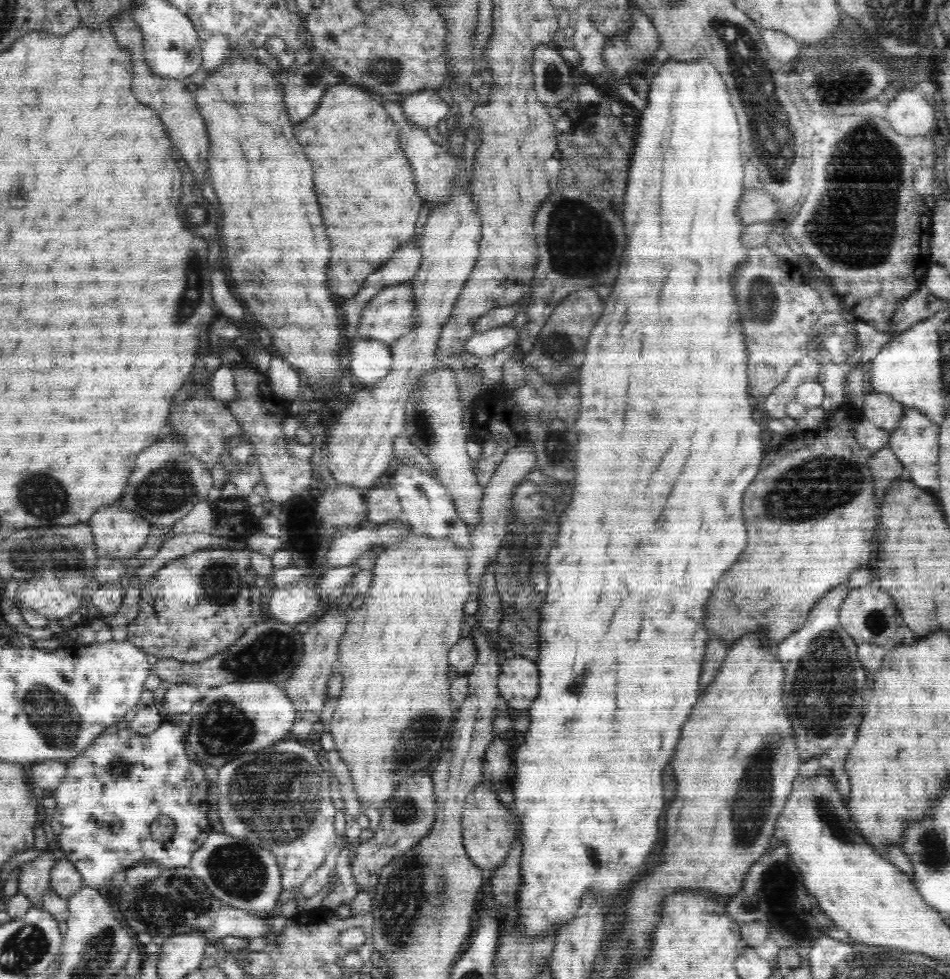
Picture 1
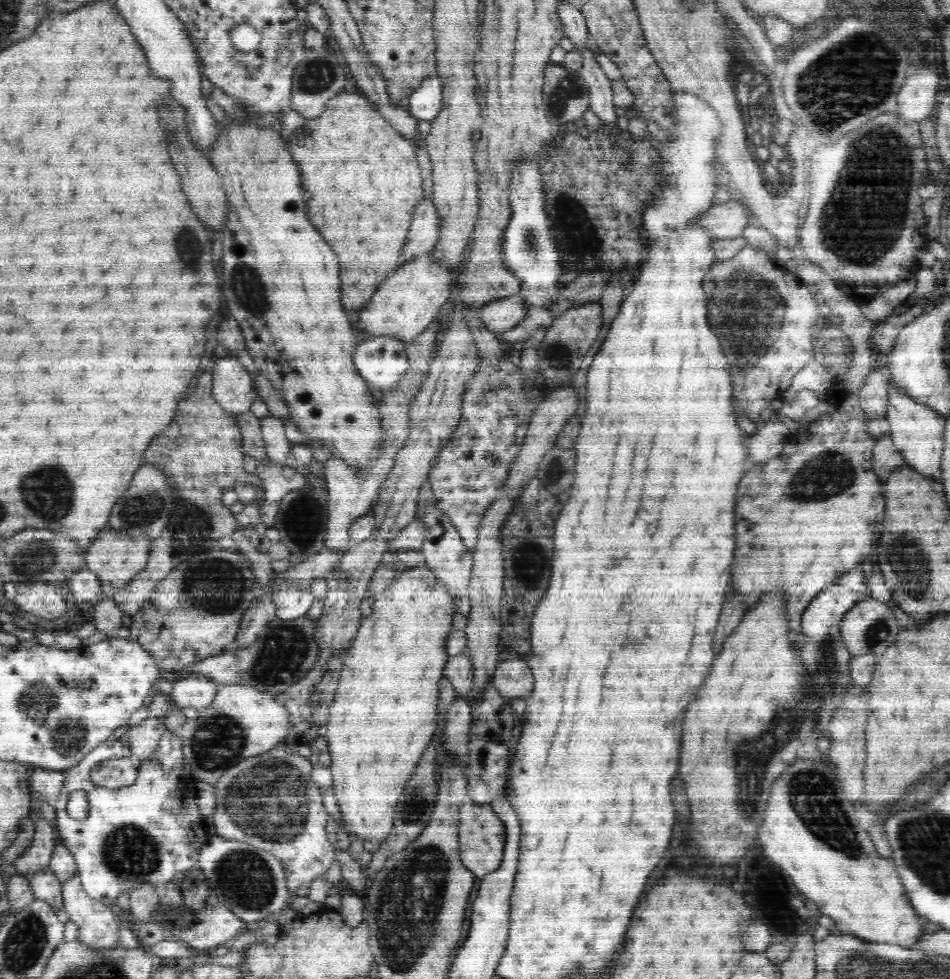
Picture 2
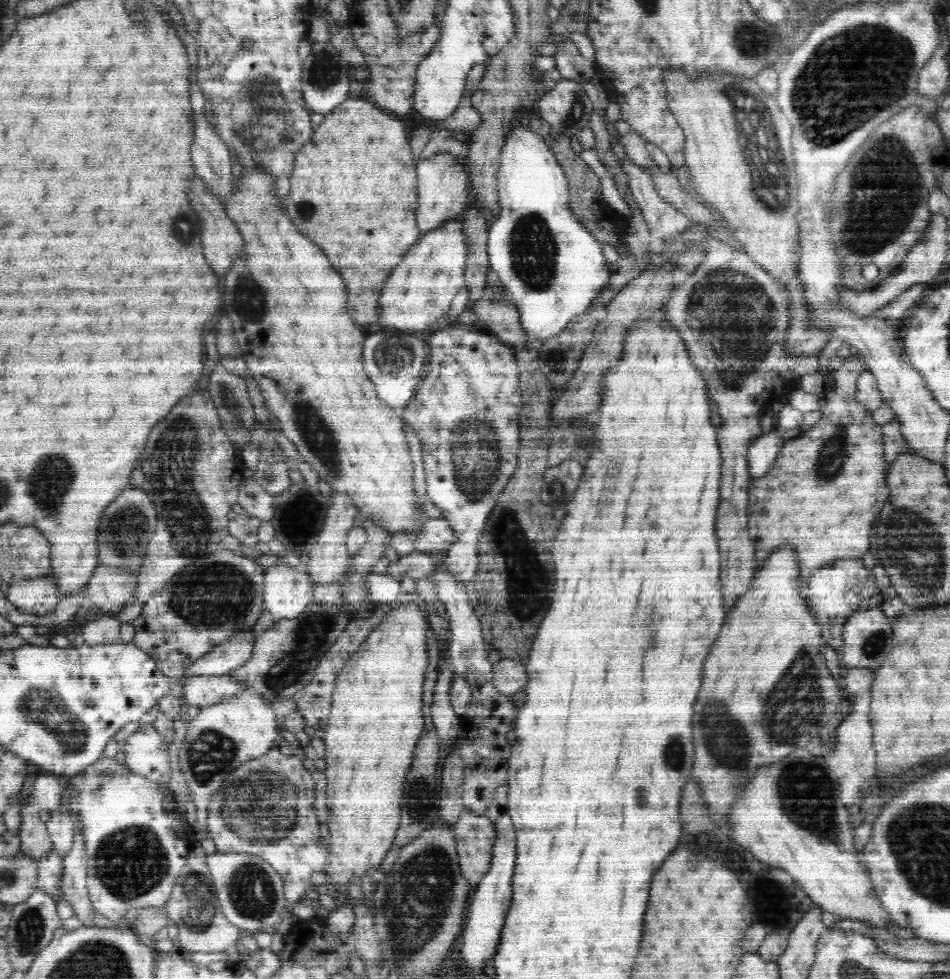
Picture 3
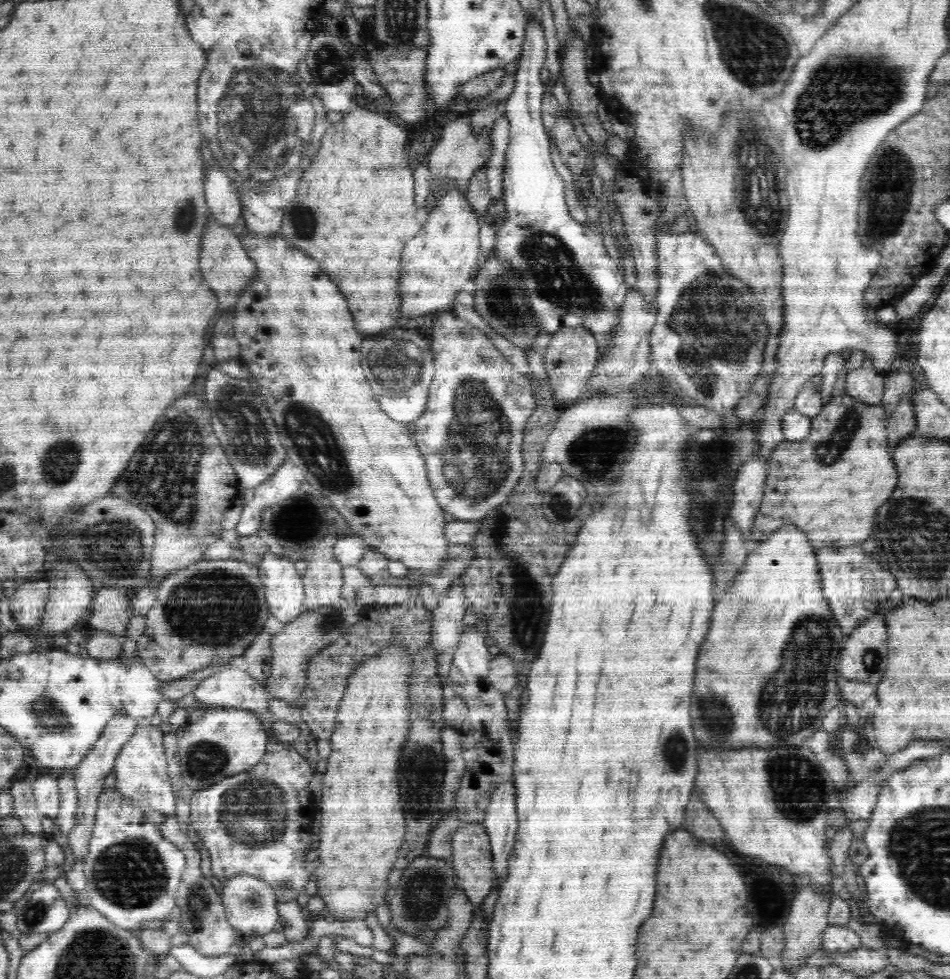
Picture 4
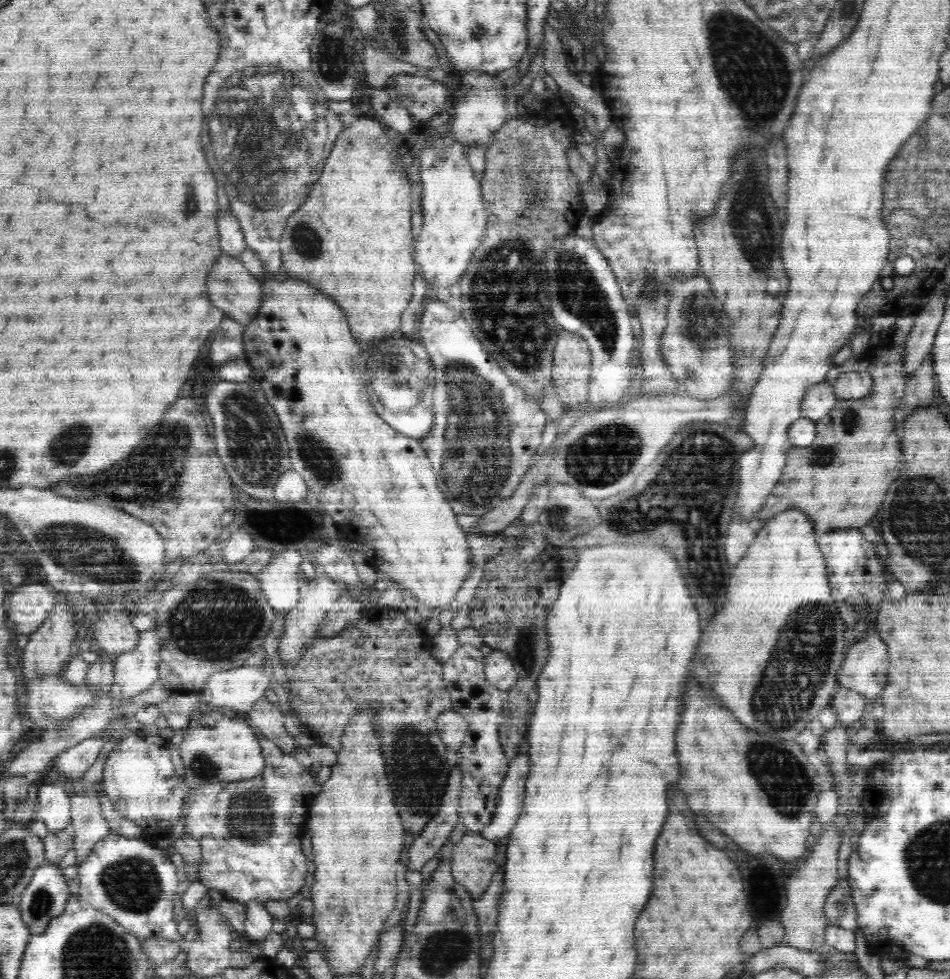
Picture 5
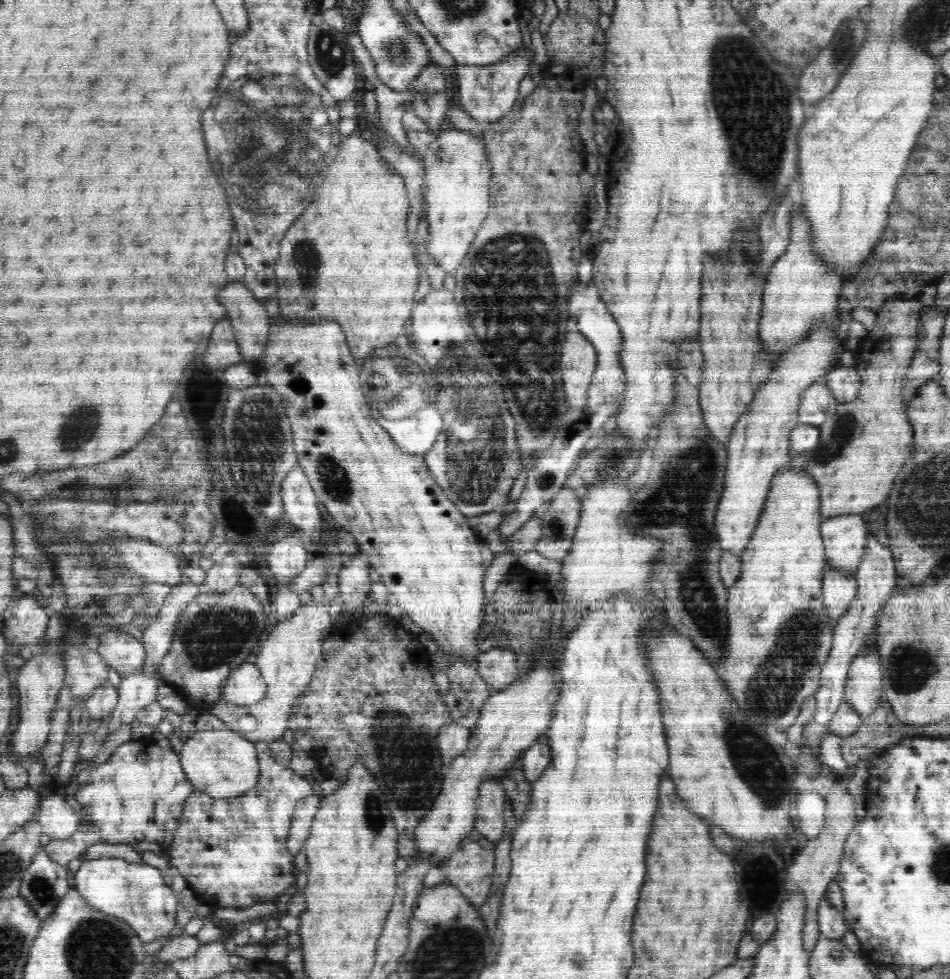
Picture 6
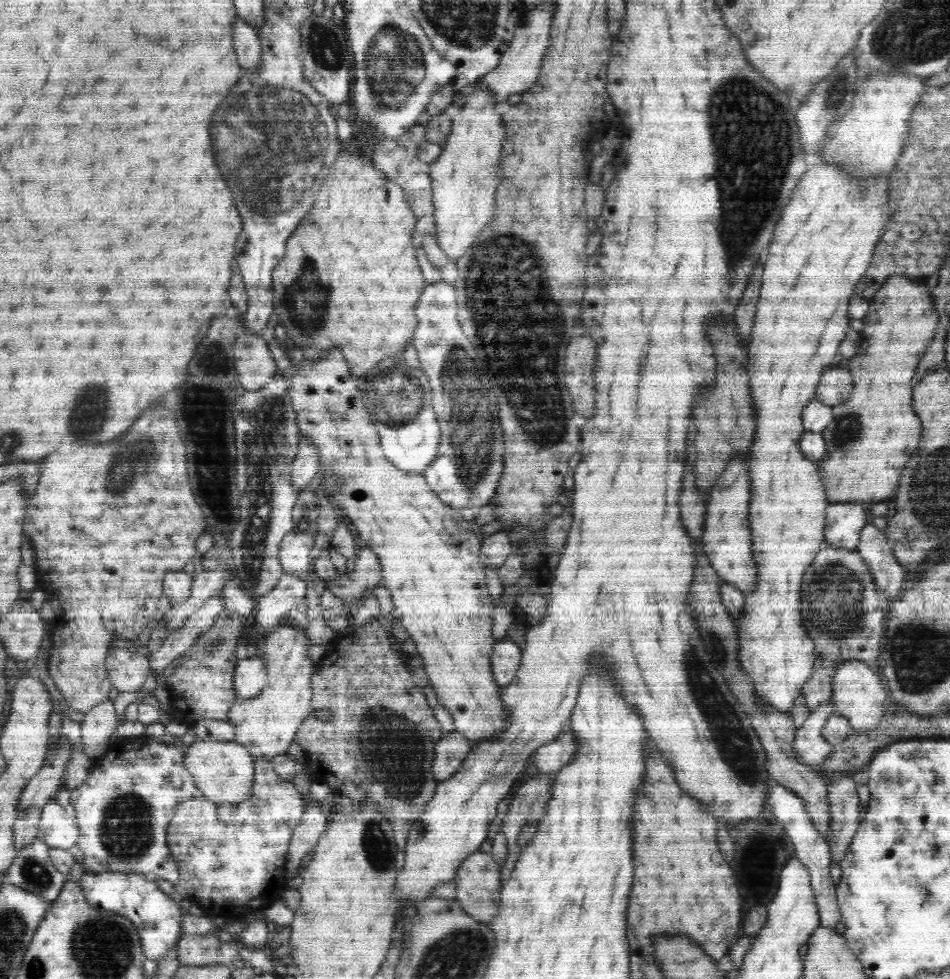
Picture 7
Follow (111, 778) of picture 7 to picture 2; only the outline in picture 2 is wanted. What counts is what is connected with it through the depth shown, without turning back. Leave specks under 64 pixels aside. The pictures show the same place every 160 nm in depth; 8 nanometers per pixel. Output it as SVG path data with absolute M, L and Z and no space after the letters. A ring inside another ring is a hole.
M149 716L140 724L130 727L127 733L128 745L131 754L127 757L132 760L134 766L141 766L141 762L148 757L152 757L152 752L158 750L160 738L167 728L164 718Z

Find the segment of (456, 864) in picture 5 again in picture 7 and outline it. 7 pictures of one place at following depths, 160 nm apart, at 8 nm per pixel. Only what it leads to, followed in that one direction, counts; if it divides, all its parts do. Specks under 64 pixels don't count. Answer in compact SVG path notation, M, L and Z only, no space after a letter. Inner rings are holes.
M472 852L460 866L456 879L456 899L464 912L485 927L500 908L501 867L491 853Z

